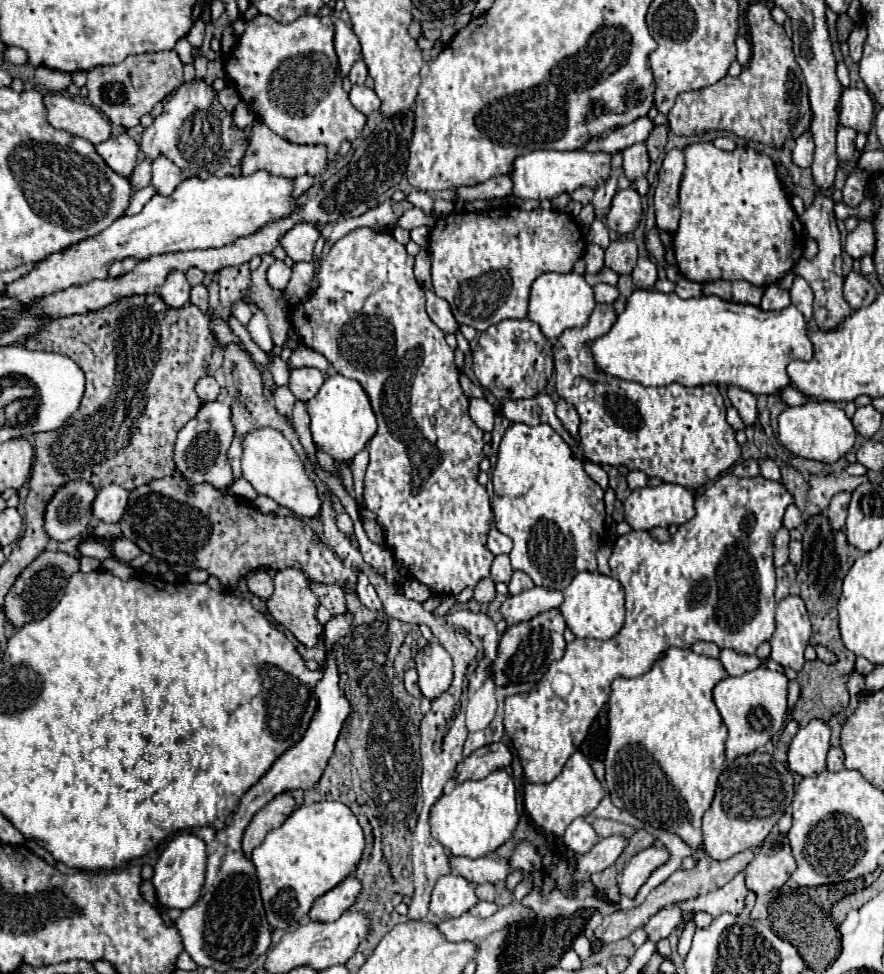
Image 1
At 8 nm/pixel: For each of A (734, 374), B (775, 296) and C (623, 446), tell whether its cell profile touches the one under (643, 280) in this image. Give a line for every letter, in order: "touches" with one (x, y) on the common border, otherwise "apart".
A: touches (645, 289)
B: apart
C: apart

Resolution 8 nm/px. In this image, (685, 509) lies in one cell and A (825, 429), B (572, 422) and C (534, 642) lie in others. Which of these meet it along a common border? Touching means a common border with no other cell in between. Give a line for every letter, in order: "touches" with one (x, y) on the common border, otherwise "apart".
A: apart
B: apart
C: apart

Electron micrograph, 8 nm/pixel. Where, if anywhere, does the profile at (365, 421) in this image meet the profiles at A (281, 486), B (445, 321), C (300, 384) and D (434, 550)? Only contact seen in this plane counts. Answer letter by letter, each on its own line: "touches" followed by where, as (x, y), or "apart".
A: apart
B: apart
C: touches (318, 389)
D: touches (368, 399)

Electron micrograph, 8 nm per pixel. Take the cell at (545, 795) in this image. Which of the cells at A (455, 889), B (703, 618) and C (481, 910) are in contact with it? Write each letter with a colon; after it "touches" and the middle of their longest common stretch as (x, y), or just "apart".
A: apart
B: touches (556, 776)
C: apart

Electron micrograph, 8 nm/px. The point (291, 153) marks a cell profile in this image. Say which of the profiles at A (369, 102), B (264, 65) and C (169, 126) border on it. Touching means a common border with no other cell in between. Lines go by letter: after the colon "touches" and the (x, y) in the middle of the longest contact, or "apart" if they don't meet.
A: apart
B: touches (297, 143)
C: touches (243, 153)

